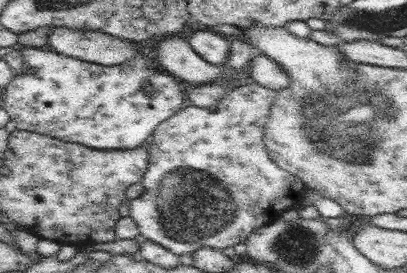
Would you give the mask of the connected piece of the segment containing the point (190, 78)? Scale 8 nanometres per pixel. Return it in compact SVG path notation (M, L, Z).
M183 38L161 39L155 51L163 70L180 81L200 86L223 79L223 67L205 61Z

